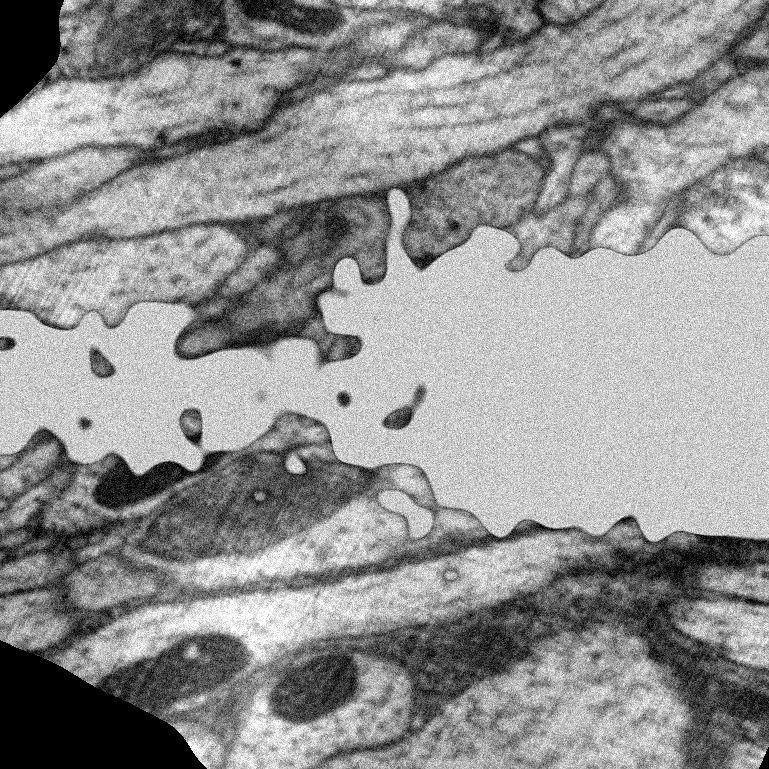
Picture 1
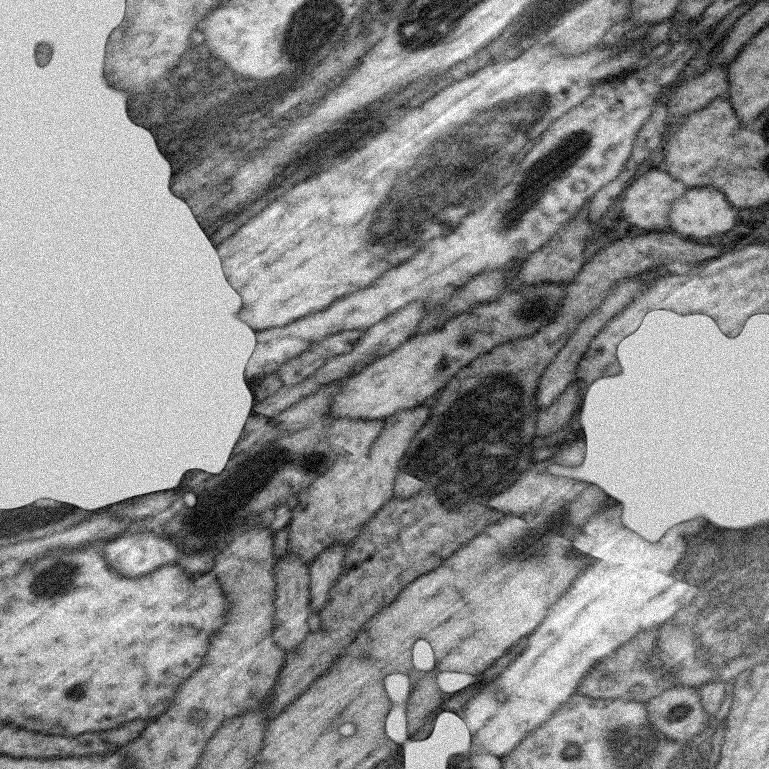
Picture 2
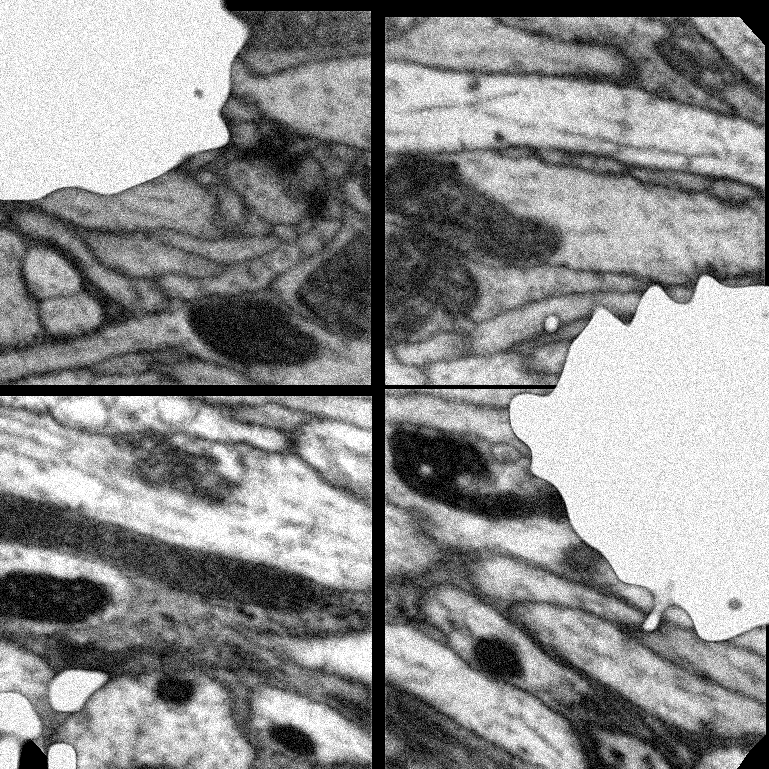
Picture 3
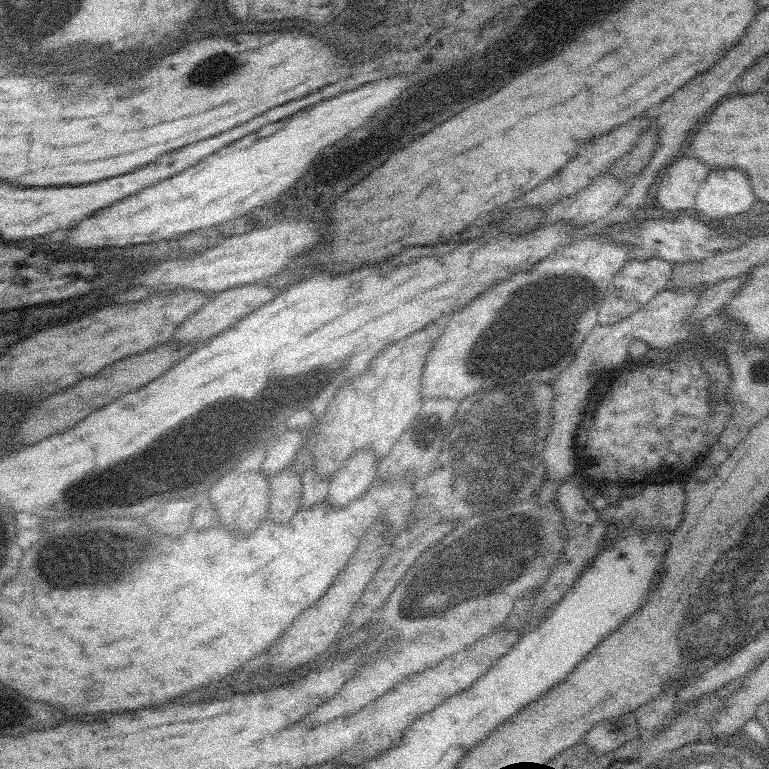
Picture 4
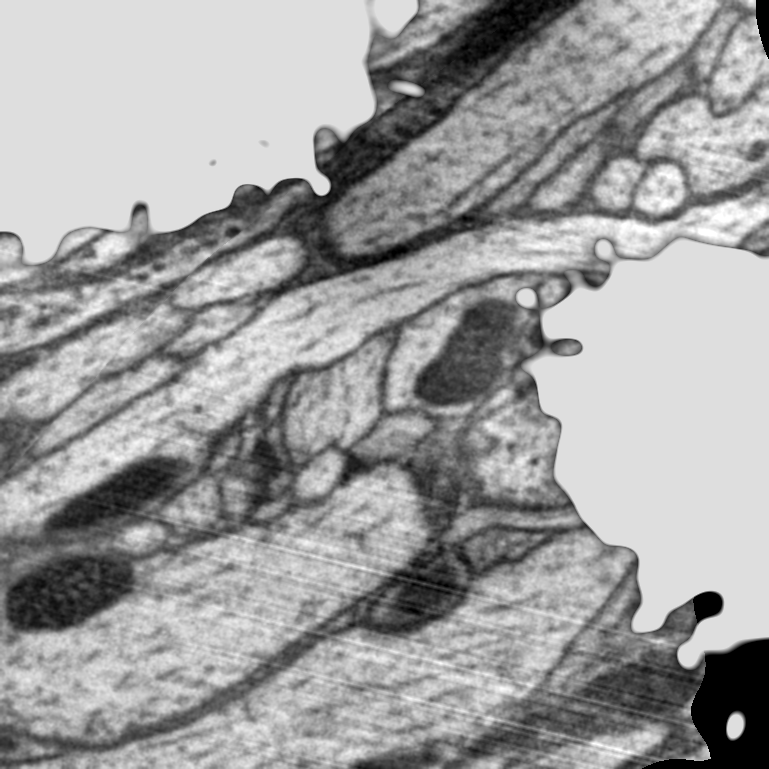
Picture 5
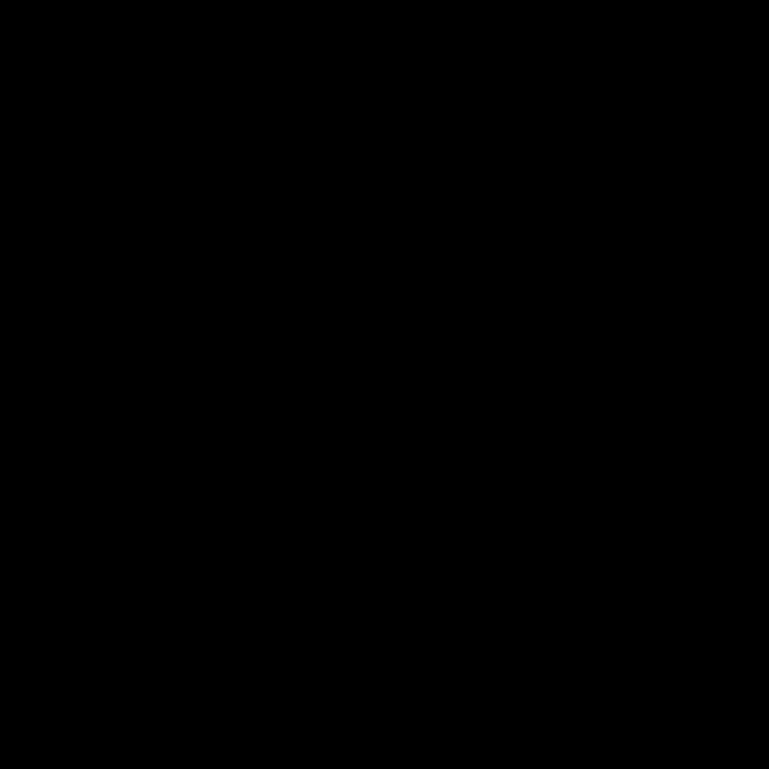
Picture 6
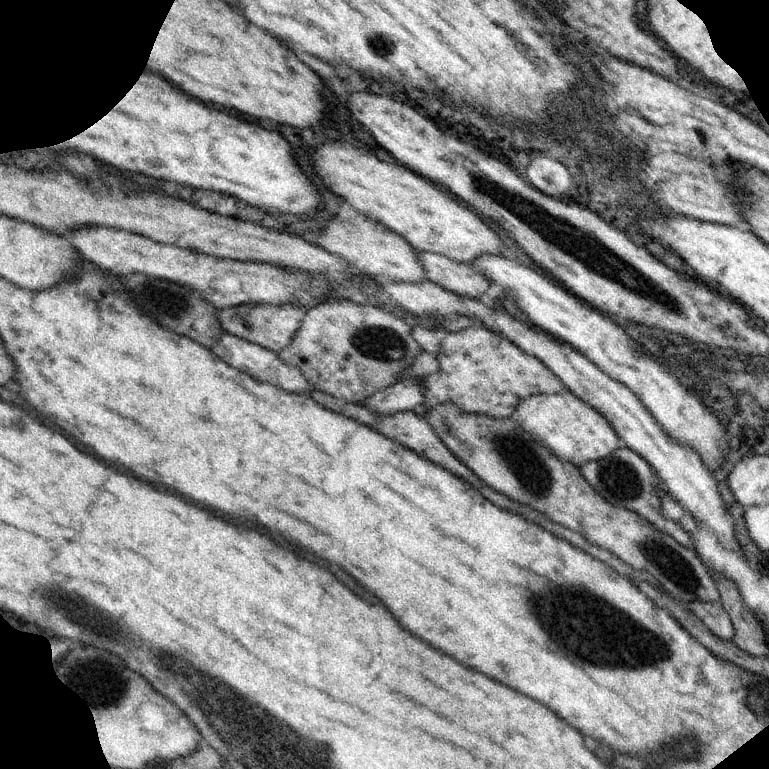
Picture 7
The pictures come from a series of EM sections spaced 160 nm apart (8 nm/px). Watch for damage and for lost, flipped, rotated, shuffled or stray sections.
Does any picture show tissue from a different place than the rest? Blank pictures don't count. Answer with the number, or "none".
none

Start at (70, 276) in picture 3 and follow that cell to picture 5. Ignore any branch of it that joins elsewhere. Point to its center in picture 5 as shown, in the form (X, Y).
(664, 189)

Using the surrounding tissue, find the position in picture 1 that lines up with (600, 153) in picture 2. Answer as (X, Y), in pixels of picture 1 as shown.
(86, 472)

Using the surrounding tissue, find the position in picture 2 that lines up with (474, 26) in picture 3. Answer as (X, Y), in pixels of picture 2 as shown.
(647, 691)

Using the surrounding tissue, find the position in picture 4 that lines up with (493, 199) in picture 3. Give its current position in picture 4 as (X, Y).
(491, 583)

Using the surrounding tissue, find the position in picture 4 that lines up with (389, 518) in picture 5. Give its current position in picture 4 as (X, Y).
(440, 493)

